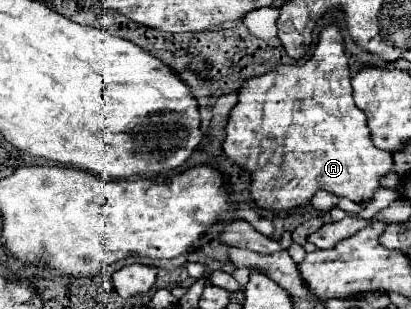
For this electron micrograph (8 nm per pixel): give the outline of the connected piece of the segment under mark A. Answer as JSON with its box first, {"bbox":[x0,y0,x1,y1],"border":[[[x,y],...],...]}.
{"bbox":[223,23,393,215],"border":[[[337,23],[321,29],[315,53],[303,65],[279,63],[263,75],[245,79],[239,89],[239,101],[229,113],[225,133],[223,153],[251,173],[251,195],[261,215],[287,213],[297,205],[305,205],[317,189],[327,189],[339,197],[363,203],[373,197],[373,191],[379,187],[379,177],[393,169],[391,153],[373,145],[365,113],[353,101],[349,57],[345,55],[343,35]]]}

